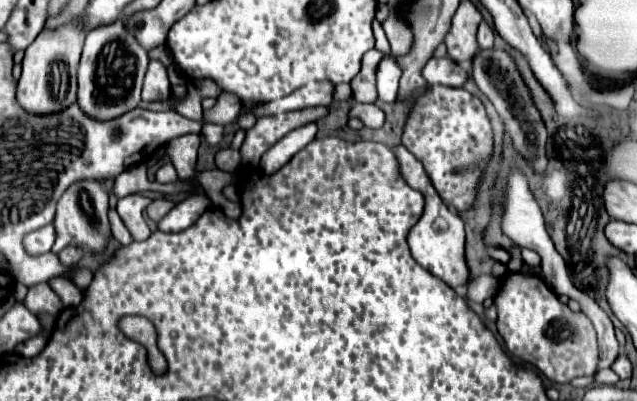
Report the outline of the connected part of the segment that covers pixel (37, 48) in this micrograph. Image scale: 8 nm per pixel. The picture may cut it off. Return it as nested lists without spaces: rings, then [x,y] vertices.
[[[69,23],[63,25],[55,31],[41,31],[41,35],[31,43],[31,47],[25,49],[25,57],[23,57],[23,73],[21,79],[17,83],[17,103],[21,105],[21,109],[25,109],[31,115],[49,115],[53,111],[65,111],[67,107],[75,105],[77,97],[77,65],[79,65],[79,57],[81,57],[81,49],[83,49],[83,41],[85,41],[83,29],[77,29]]]

